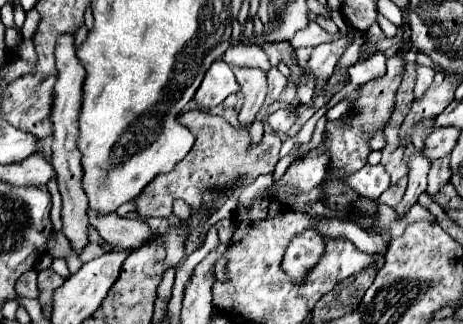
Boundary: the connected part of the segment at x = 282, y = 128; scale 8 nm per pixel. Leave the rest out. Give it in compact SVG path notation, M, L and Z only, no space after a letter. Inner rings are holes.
M278 109L276 113L270 115L268 125L276 133L288 133L288 129L296 123L296 119L298 119L298 111L296 109Z

